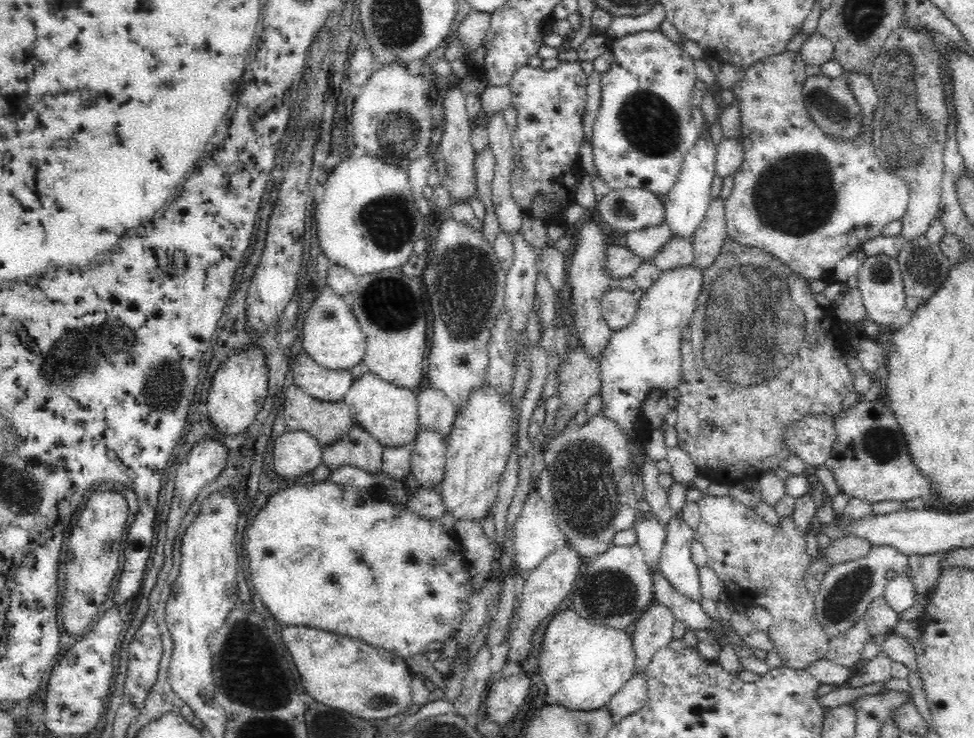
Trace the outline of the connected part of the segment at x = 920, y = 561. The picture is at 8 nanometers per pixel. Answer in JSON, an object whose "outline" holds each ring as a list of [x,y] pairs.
{"outline":[[[946,550],[934,554],[910,554],[908,556],[909,570],[906,574],[916,594],[925,593],[933,589],[941,572],[940,562],[944,558]]]}

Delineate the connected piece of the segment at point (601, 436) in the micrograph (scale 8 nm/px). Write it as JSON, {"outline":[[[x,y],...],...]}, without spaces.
{"outline":[[[599,411],[589,414],[587,422],[576,428],[566,427],[543,452],[544,469],[539,477],[537,492],[554,510],[561,531],[569,545],[581,557],[605,552],[611,546],[612,536],[632,527],[636,517],[636,498],[632,491],[632,462],[630,441],[622,429]]]}

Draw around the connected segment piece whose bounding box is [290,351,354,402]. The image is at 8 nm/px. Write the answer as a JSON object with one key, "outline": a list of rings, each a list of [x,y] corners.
{"outline":[[[305,351],[297,357],[290,370],[296,386],[324,402],[338,402],[346,397],[354,380],[351,368],[330,370],[318,365]]]}

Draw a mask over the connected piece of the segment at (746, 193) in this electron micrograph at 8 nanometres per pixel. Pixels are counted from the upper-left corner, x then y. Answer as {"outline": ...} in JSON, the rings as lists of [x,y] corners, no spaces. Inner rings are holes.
{"outline":[[[783,50],[780,54],[772,54],[762,60],[758,60],[747,68],[744,78],[739,80],[732,88],[732,92],[735,94],[735,98],[739,98],[739,107],[742,114],[742,127],[741,135],[737,138],[744,147],[745,155],[742,161],[740,170],[733,174],[734,186],[732,194],[725,199],[725,217],[728,237],[732,237],[736,242],[742,243],[744,246],[756,247],[761,251],[770,253],[775,256],[780,262],[783,262],[792,273],[796,273],[804,278],[810,280],[822,279],[824,273],[829,272],[835,268],[835,264],[842,260],[845,256],[848,256],[850,252],[854,252],[860,247],[866,240],[873,239],[882,232],[882,228],[894,220],[901,220],[902,216],[907,209],[909,200],[909,188],[908,185],[899,176],[889,174],[882,168],[881,162],[875,153],[875,148],[872,140],[872,130],[875,121],[875,108],[878,104],[879,98],[877,95],[876,87],[872,82],[870,75],[862,74],[857,70],[850,70],[850,72],[843,75],[848,87],[850,87],[850,93],[854,95],[860,111],[862,111],[862,132],[852,140],[844,140],[843,138],[836,138],[826,134],[816,122],[810,117],[810,113],[807,111],[805,102],[803,100],[802,85],[806,79],[805,62],[799,52],[790,52],[790,50]]]}

